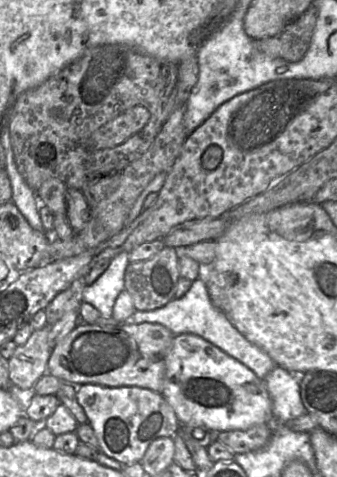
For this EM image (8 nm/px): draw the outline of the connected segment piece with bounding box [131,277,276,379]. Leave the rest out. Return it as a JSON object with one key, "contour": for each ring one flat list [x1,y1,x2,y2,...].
{"contour":[[200,277,193,281,190,289,183,297,174,297,165,306,155,310,135,311,131,322,134,324,159,323,167,327,174,335,183,333,196,334,243,363,260,379,264,379,276,367,276,364,266,352,241,335,227,319,225,314,214,306,209,296,206,283]]}

